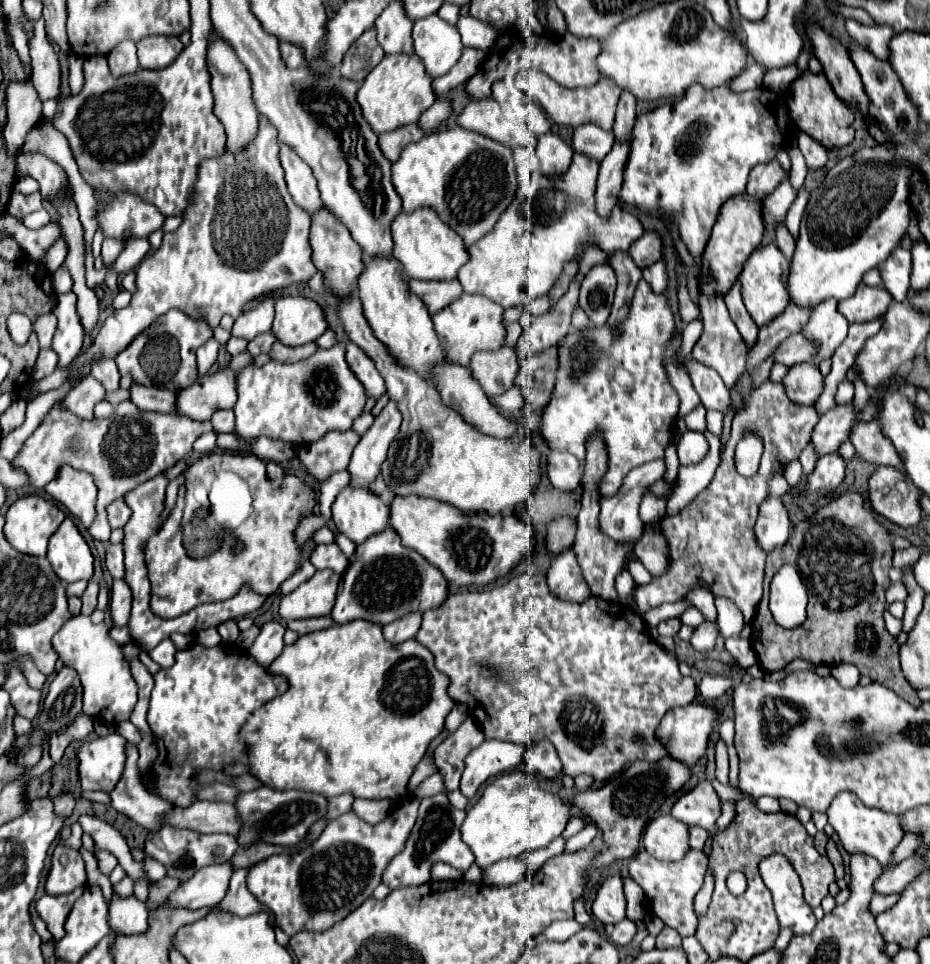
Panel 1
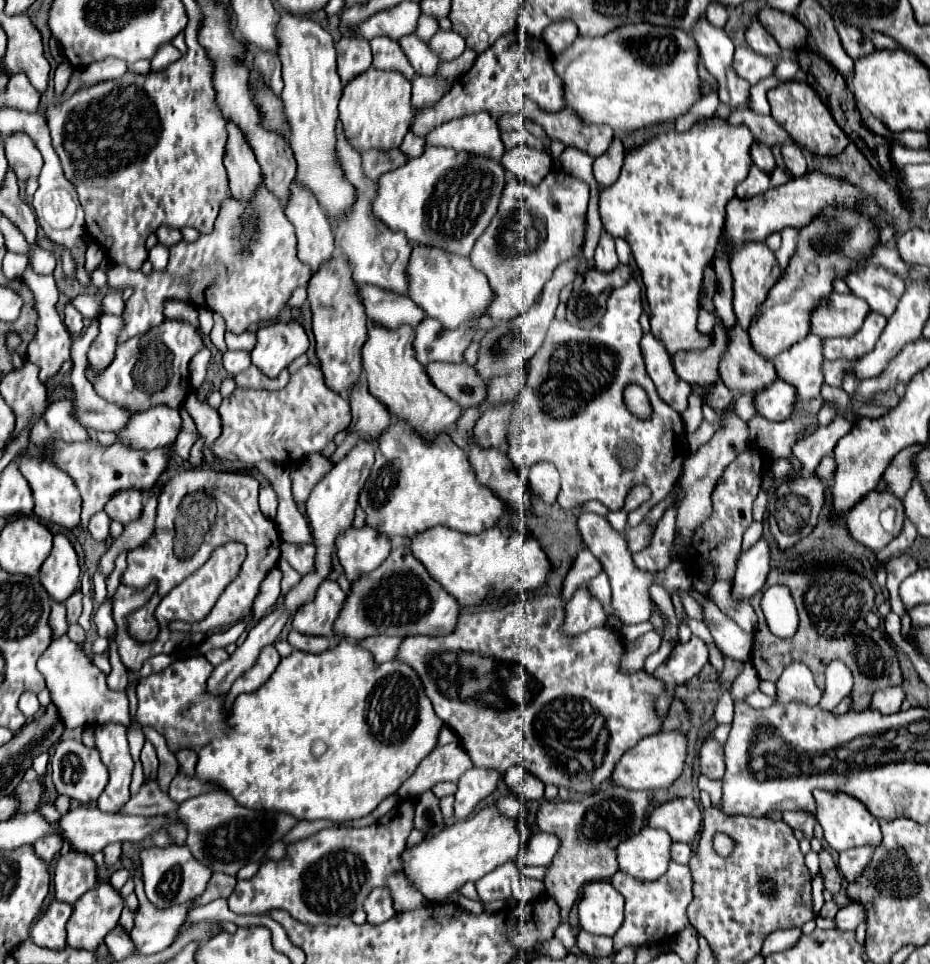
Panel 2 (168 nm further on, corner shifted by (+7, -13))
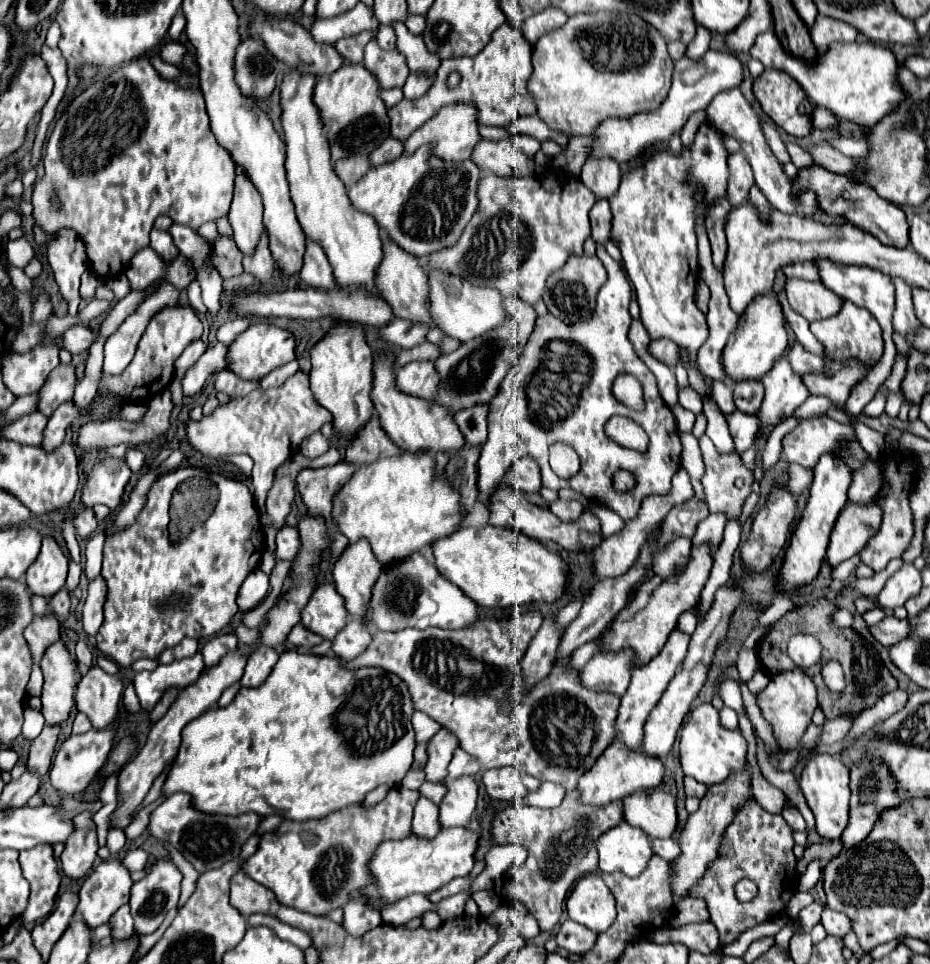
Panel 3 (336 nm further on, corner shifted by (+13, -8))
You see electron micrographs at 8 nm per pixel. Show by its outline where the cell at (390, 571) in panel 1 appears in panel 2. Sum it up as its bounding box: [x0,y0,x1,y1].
[333,537,461,641]

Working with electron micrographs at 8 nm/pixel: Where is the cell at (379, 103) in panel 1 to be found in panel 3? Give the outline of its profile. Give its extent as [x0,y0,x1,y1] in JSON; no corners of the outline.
[313,64,389,162]

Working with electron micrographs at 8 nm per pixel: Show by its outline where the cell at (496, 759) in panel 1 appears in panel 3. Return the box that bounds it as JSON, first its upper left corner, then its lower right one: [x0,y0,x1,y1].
[439,776,477,828]

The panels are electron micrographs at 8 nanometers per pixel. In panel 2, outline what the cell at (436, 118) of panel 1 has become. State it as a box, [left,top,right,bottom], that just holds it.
[401,131,423,157]

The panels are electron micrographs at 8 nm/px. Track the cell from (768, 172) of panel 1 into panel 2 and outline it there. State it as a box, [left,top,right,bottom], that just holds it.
[737,165,769,199]

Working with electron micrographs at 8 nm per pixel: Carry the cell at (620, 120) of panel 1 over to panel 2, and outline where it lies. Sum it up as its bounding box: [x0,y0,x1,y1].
[593,137,625,187]

